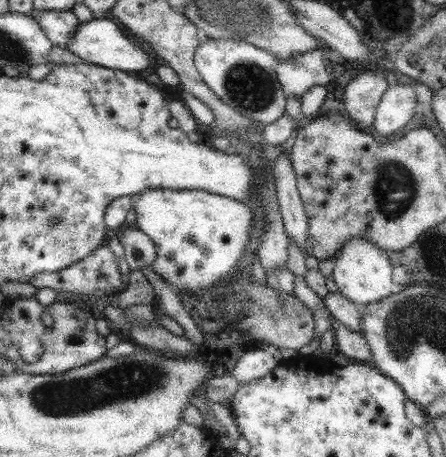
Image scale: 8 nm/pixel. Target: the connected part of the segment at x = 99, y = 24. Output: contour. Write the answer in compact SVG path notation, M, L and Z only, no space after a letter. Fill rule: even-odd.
M107 17L93 18L87 22L79 23L78 32L75 33L75 38L71 41L71 44L67 46L67 50L88 63L106 67L113 71L123 70L125 73L137 74L137 72L145 70L151 64L149 54L145 50L141 50L139 46L135 46L123 34L119 25Z

